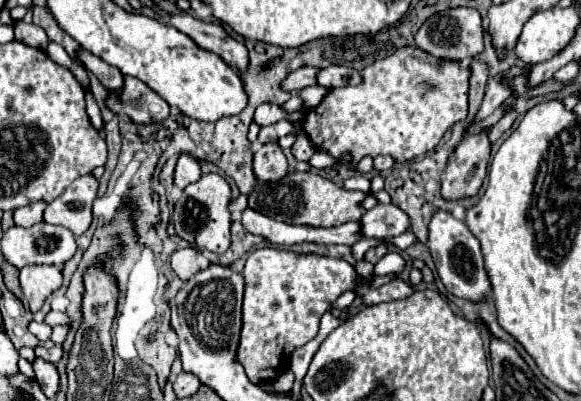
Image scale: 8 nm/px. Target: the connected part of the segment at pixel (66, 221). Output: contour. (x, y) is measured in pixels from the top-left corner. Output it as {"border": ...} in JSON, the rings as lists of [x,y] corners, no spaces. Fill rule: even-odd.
{"border":[[[92,174],[76,178],[56,200],[44,210],[44,220],[48,224],[58,224],[74,232],[74,236],[84,234],[92,224],[92,202],[96,198],[98,180]]]}

